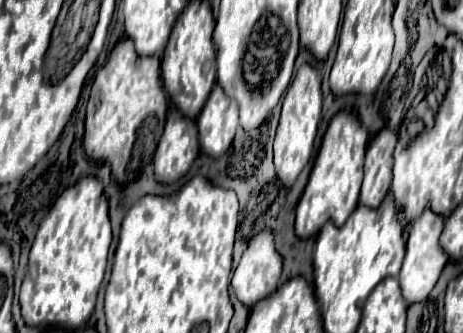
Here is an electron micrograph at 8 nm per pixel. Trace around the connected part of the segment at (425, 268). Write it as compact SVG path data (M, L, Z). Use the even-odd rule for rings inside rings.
M425 209L417 219L411 221L411 231L409 231L409 239L407 239L407 253L405 253L405 261L403 267L399 271L399 285L403 291L403 297L407 303L417 303L427 299L427 295L431 293L431 289L435 287L441 269L447 263L445 251L439 245L439 235L443 231L443 217L433 213L431 209Z

